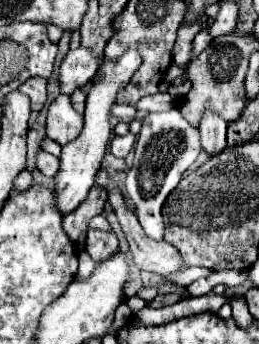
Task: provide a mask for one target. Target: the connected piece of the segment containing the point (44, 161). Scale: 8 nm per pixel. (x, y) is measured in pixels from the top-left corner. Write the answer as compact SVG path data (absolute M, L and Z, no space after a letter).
M38 152L38 156L36 156L36 168L44 174L44 176L56 176L58 172L58 168L60 168L60 160L56 158L56 156L52 156L52 154L48 154L48 152Z

